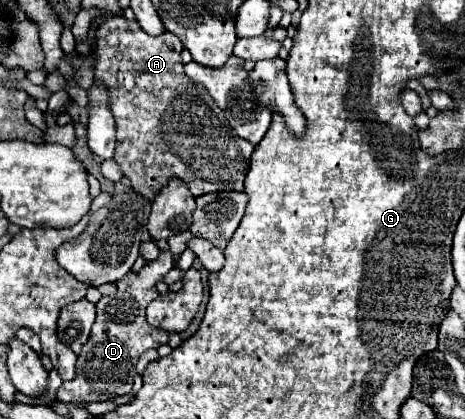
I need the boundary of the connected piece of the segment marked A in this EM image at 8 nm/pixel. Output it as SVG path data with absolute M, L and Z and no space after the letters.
M125 16L105 20L97 34L95 76L101 78L109 88L111 112L117 122L117 164L131 180L133 190L147 200L153 200L173 176L181 178L193 196L219 190L243 190L243 180L255 146L235 134L223 112L215 106L207 88L197 86L187 78L181 62L181 40L171 32L149 36L139 28L137 20L127 20Z

